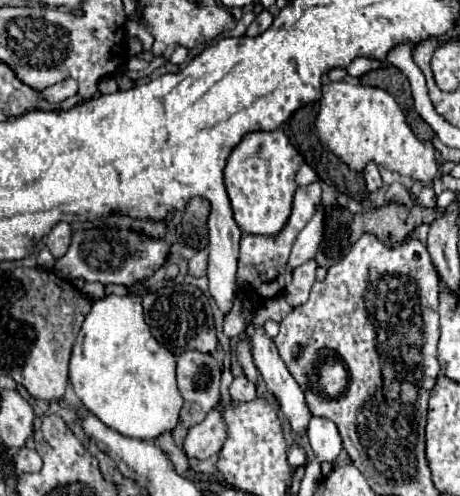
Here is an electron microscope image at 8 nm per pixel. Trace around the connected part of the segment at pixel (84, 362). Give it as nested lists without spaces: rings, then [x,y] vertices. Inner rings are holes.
[[[106,295],[92,303],[90,313],[82,323],[70,355],[70,383],[82,405],[88,407],[104,425],[130,439],[150,441],[160,433],[170,431],[178,423],[182,395],[176,387],[176,357],[166,351],[144,323],[142,299],[138,295]]]

